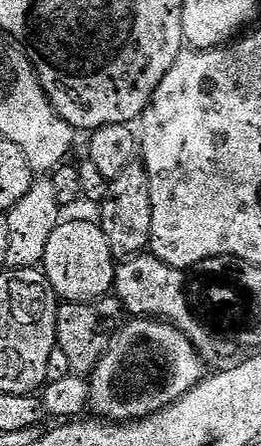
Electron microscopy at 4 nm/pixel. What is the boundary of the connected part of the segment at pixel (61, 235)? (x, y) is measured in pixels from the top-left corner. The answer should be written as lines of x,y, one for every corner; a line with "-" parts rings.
83,219
60,222
53,229
41,262
43,274
63,303
94,304
102,300
115,286
116,266
116,256
111,254
102,226
98,222
86,223

